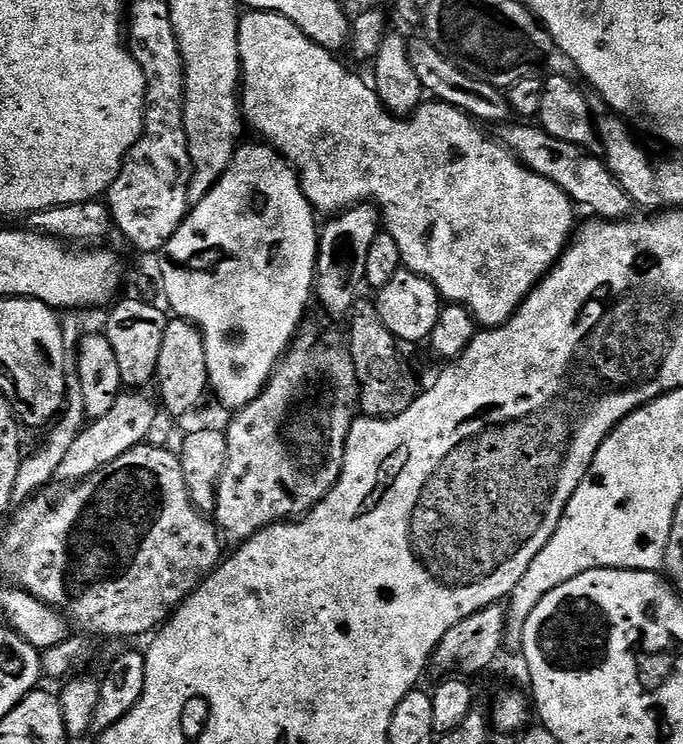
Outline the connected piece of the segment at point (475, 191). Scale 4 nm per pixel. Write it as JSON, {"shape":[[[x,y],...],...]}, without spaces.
{"shape":[[[245,11],[240,17],[240,70],[242,73],[242,95],[238,103],[242,109],[242,120],[257,132],[261,141],[267,142],[275,148],[293,168],[300,178],[300,185],[317,213],[339,214],[353,204],[371,202],[380,209],[383,227],[398,242],[398,254],[401,265],[407,271],[418,274],[432,283],[440,295],[441,301],[449,304],[461,304],[468,309],[477,325],[484,328],[496,328],[509,319],[520,308],[520,304],[527,298],[532,289],[547,275],[548,269],[563,255],[566,245],[574,232],[577,223],[572,199],[564,193],[554,182],[542,178],[538,174],[521,164],[503,144],[492,140],[483,132],[483,127],[477,121],[467,116],[449,104],[439,102],[424,102],[407,118],[393,116],[384,109],[380,99],[376,96],[375,87],[367,79],[364,80],[354,73],[348,72],[328,49],[318,46],[307,36],[290,18],[277,12]]]}

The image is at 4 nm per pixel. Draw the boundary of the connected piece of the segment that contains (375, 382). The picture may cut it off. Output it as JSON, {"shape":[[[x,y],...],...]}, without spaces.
{"shape":[[[357,299],[350,309],[346,323],[346,339],[348,349],[354,362],[354,370],[360,383],[359,411],[366,416],[383,418],[397,416],[408,409],[416,400],[418,387],[410,369],[404,365],[400,357],[401,345],[396,337],[386,330],[382,318],[378,314],[375,303],[371,299]]]}

